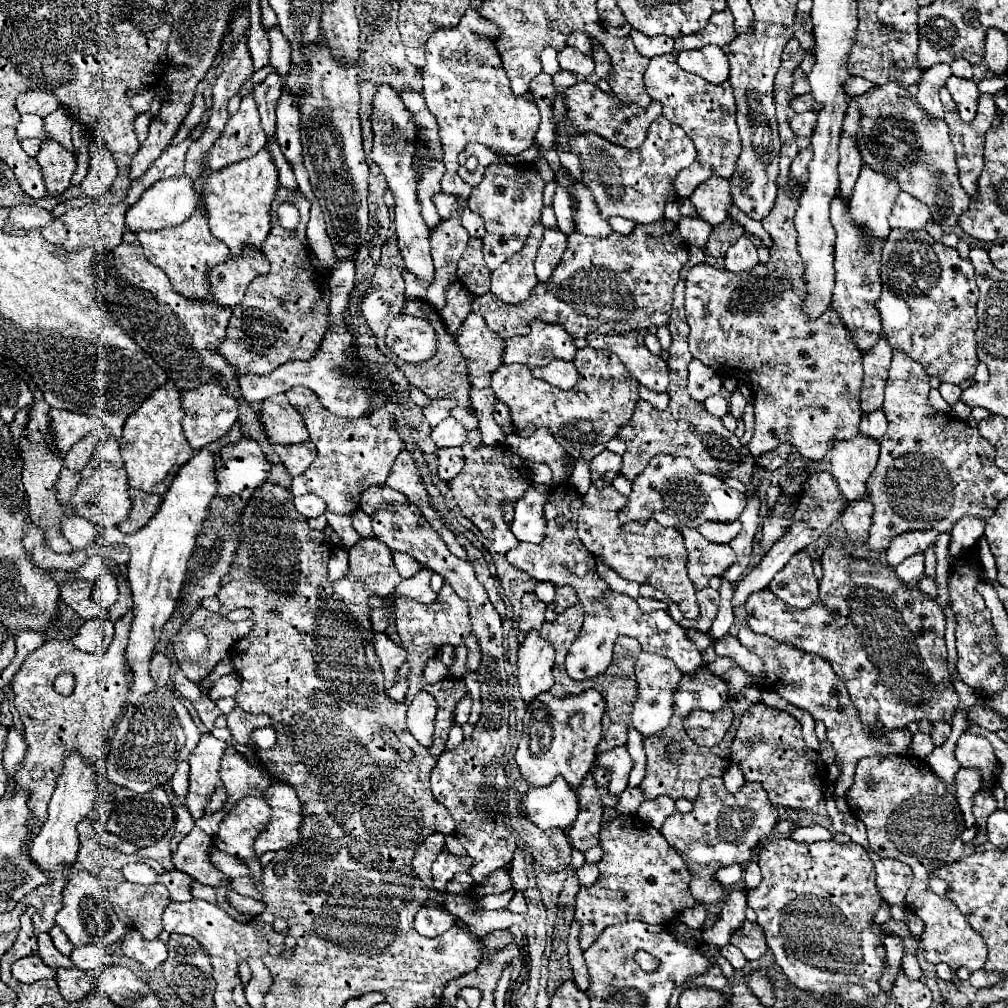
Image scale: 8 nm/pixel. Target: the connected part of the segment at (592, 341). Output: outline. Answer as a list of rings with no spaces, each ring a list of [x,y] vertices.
[[[640,331],[622,335],[600,335],[592,333],[586,337],[588,345],[594,349],[608,349],[620,357],[628,373],[644,387],[656,393],[666,393],[670,383],[668,365],[664,359],[652,355],[644,345],[644,335]]]

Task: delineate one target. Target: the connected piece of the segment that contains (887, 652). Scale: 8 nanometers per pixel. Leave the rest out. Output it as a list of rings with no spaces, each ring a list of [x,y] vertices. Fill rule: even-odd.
[[[836,535],[828,541],[828,547],[822,553],[822,565],[824,575],[818,581],[820,595],[812,607],[792,609],[770,589],[762,589],[748,597],[744,605],[748,627],[778,643],[788,643],[828,659],[836,669],[836,675],[844,679],[862,725],[868,729],[878,729],[878,735],[904,729],[910,721],[920,719],[950,723],[958,705],[958,695],[946,667],[944,609],[934,599],[928,599],[918,585],[898,579],[892,565],[850,557]]]

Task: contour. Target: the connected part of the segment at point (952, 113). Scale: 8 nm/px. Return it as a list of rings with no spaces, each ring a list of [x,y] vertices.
[[[942,87],[940,91],[940,99],[942,99],[942,105],[944,105],[944,111],[946,111],[946,123],[950,127],[950,139],[952,139],[952,145],[956,149],[956,163],[958,163],[958,169],[960,169],[960,183],[964,187],[964,191],[972,197],[972,199],[978,199],[978,193],[976,193],[976,183],[980,179],[980,173],[984,169],[984,133],[986,129],[990,127],[992,119],[996,117],[996,105],[992,101],[992,95],[988,93],[982,93],[980,99],[978,99],[978,113],[976,113],[976,119],[966,123],[960,119],[960,113],[958,113],[958,107],[954,103],[954,99],[950,97],[950,93],[946,91],[946,87]]]

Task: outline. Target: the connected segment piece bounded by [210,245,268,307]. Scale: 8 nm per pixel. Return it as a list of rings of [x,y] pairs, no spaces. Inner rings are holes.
[[[246,245],[240,255],[230,255],[224,263],[216,265],[216,271],[212,271],[210,283],[214,291],[214,303],[228,307],[238,305],[248,283],[262,273],[268,273],[268,261],[264,253],[254,245]]]

